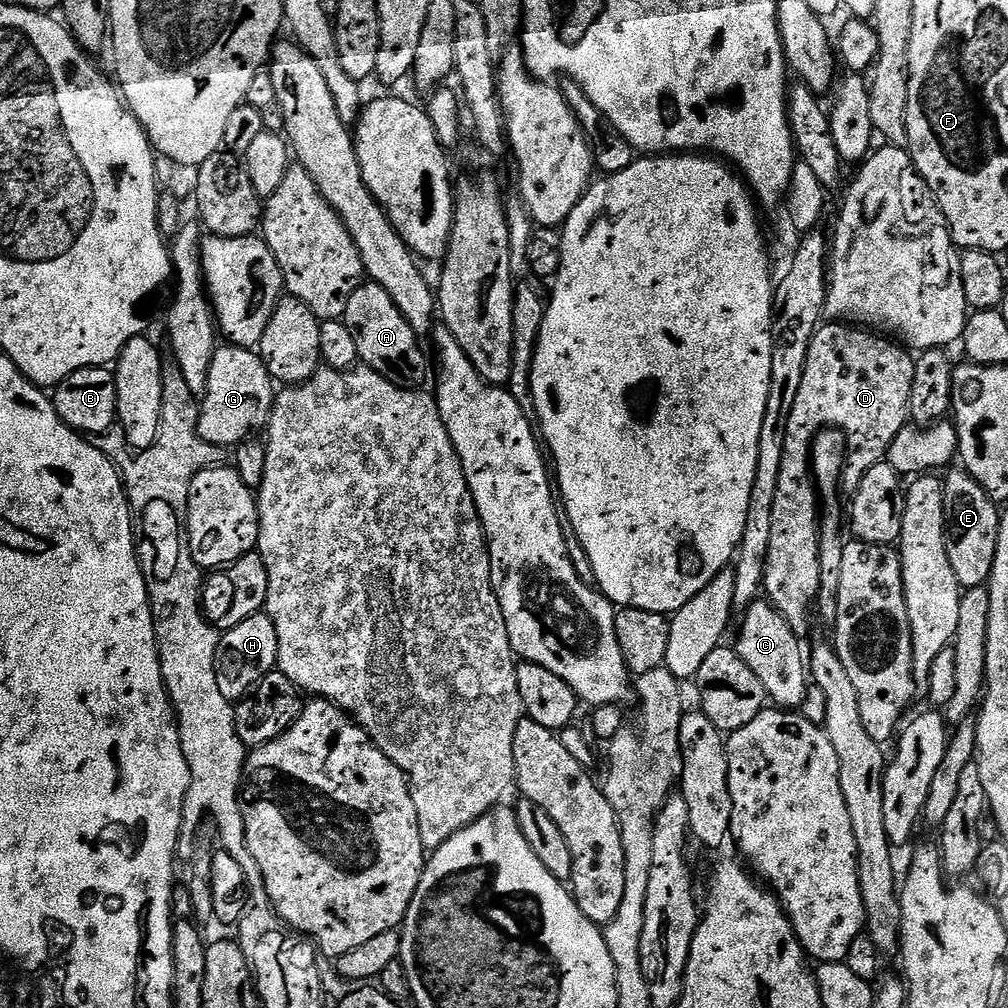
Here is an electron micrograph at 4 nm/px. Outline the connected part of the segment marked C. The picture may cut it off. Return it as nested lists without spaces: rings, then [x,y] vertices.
[[[758,598],[747,612],[743,613],[744,622],[740,626],[740,637],[734,641],[736,652],[758,674],[762,682],[765,697],[772,700],[777,709],[800,710],[804,707],[806,690],[810,687],[810,669],[806,663],[806,652],[800,649],[801,637],[786,622],[784,615],[768,603],[767,599]]]

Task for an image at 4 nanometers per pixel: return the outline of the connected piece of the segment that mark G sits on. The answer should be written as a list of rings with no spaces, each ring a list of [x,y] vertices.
[[[225,343],[217,347],[209,366],[209,377],[206,378],[206,388],[200,400],[200,417],[196,430],[207,444],[217,444],[225,450],[237,444],[243,444],[256,431],[267,429],[268,419],[272,417],[272,402],[274,399],[274,381],[266,370],[262,358],[251,348],[240,348],[237,344]]]

